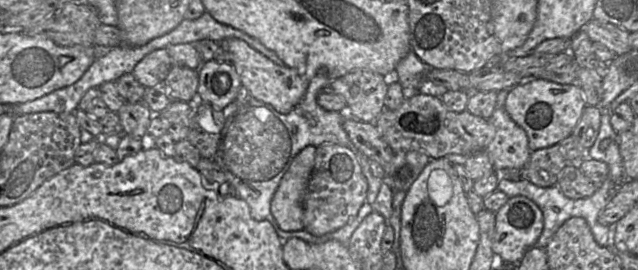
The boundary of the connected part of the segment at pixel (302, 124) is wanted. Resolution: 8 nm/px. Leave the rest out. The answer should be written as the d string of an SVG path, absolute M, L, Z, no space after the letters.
M324 72L314 76L308 82L300 102L287 114L278 113L270 105L251 97L243 105L231 102L222 110L225 114L225 124L212 160L233 185L238 197L248 204L251 217L256 221L270 222L282 246L290 238L299 238L308 243L327 242L327 236L314 236L305 230L281 230L271 214L270 205L281 178L303 148L318 147L322 144L353 146L342 127L341 114L326 111L317 104L318 94L331 82Z

